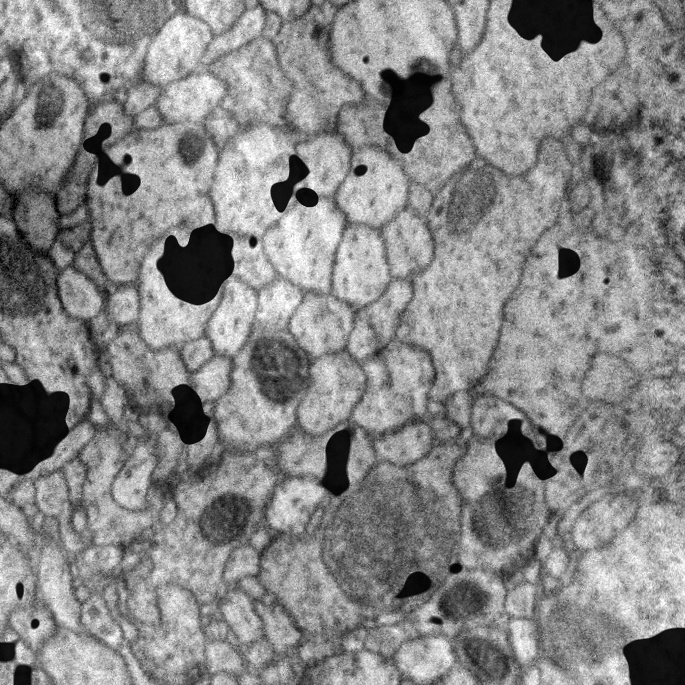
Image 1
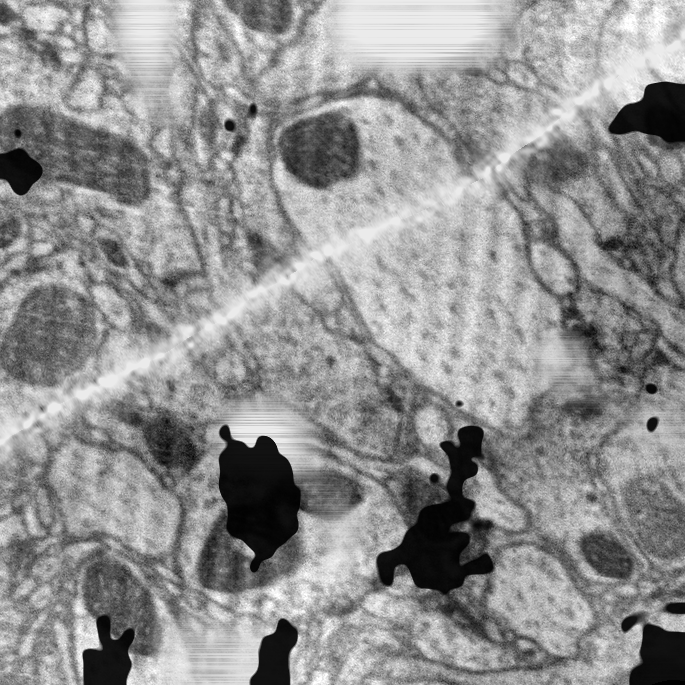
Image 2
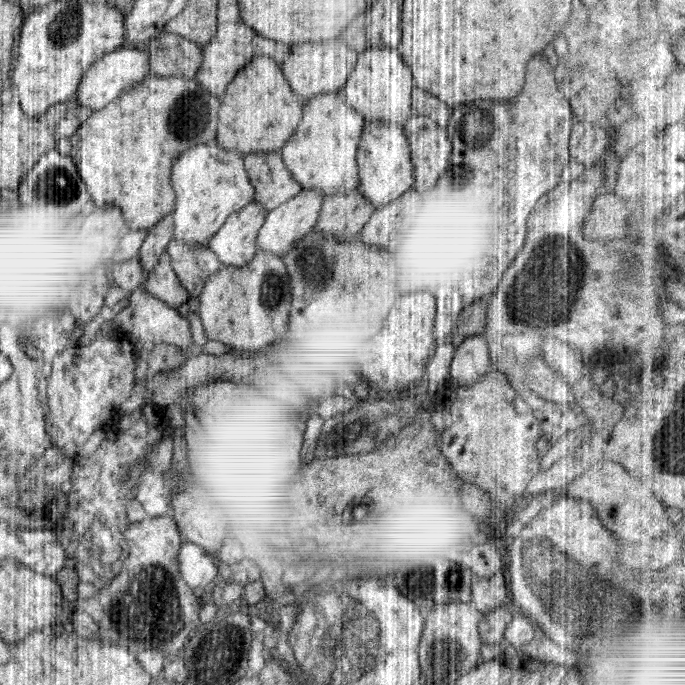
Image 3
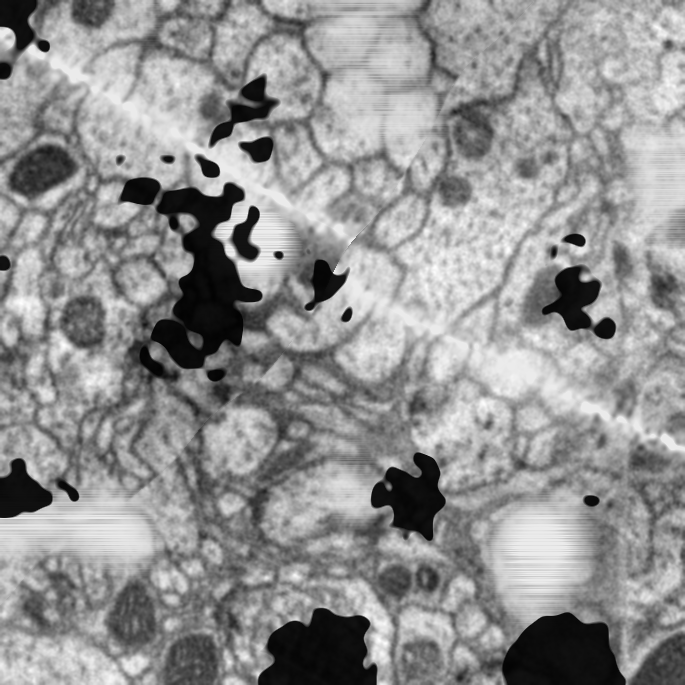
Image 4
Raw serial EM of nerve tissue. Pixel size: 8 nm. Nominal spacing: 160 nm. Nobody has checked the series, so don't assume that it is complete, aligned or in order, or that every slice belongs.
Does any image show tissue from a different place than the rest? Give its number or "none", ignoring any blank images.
2

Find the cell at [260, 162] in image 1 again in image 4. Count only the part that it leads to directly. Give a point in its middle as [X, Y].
[281, 85]

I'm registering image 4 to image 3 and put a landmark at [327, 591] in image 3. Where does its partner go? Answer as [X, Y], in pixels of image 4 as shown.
[304, 602]

